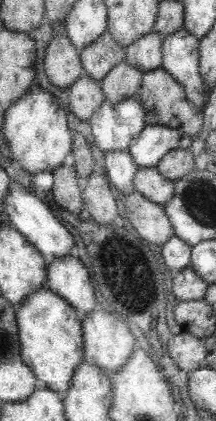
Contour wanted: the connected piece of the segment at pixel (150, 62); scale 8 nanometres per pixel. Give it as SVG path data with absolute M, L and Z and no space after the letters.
M153 32L136 39L124 48L124 62L133 65L142 73L153 71L160 66L160 42L160 35Z

